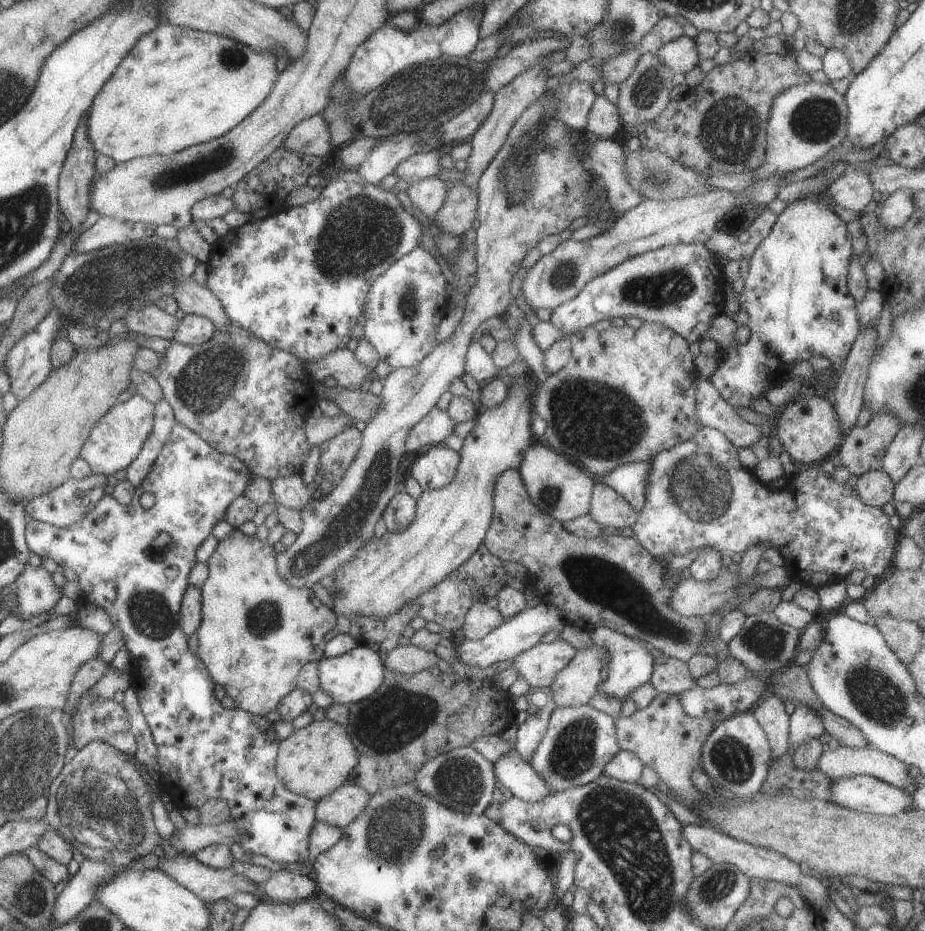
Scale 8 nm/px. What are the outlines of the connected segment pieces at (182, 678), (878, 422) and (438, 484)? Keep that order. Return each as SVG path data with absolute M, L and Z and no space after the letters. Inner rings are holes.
M173 423L173 428L169 432L169 438L167 442L163 444L163 448L159 450L159 456L153 461L153 466L149 469L149 472L145 475L145 478L141 480L139 486L134 487L133 496L129 504L119 504L111 495L105 493L99 499L99 502L95 504L95 508L91 512L85 514L83 520L67 525L66 527L56 527L49 523L44 523L35 519L26 523L24 530L24 538L29 551L34 552L41 559L49 558L56 562L61 569L69 568L73 570L77 576L76 581L81 587L81 592L83 593L83 601L87 601L89 604L95 604L99 608L105 610L105 614L109 616L112 626L117 626L121 630L121 636L123 636L123 642L126 650L131 654L130 656L130 678L131 685L136 692L137 700L141 709L141 714L144 716L147 726L150 728L150 733L152 734L153 742L155 743L157 750L157 764L159 764L159 788L162 792L167 793L174 805L177 808L187 807L187 808L197 808L202 804L205 804L209 799L221 799L229 806L229 814L231 814L231 819L237 828L239 828L239 842L240 848L244 852L251 852L251 854L259 854L259 856L267 856L273 862L278 862L279 864L291 864L291 862L306 862L309 863L309 833L313 823L316 821L315 818L315 801L309 800L304 796L297 796L293 792L289 792L287 788L281 784L281 780L277 778L275 772L275 762L278 746L280 743L279 738L275 735L273 731L273 723L267 722L265 717L249 714L241 709L225 709L221 706L219 700L213 695L213 686L215 685L213 680L211 680L205 665L201 662L200 658L197 658L196 654L192 654L187 647L188 637L184 634L183 630L179 628L179 609L182 600L183 593L188 584L188 576L193 564L195 564L195 550L197 547L211 534L211 528L215 526L220 520L224 520L223 514L229 502L233 500L239 494L243 495L245 486L249 482L249 478L252 476L252 472L241 462L237 460L234 456L228 454L221 454L220 452L215 452L213 448L209 448L204 440L201 440L197 434L193 434L190 430L187 430L185 426L181 426L179 423ZM143 492L149 492L153 494L155 498L153 506L149 509L143 509L139 505L139 496ZM161 532L164 532L170 538L169 543L162 549L153 548L151 542L157 537Z
M881 412L877 416L872 416L863 427L854 425L843 435L841 444L835 451L835 454L839 456L841 466L848 470L853 479L867 471L881 471L883 454L900 428L895 414L891 414L891 412Z
M443 444L431 445L411 466L410 476L425 490L437 490L453 480L459 462L459 453Z

